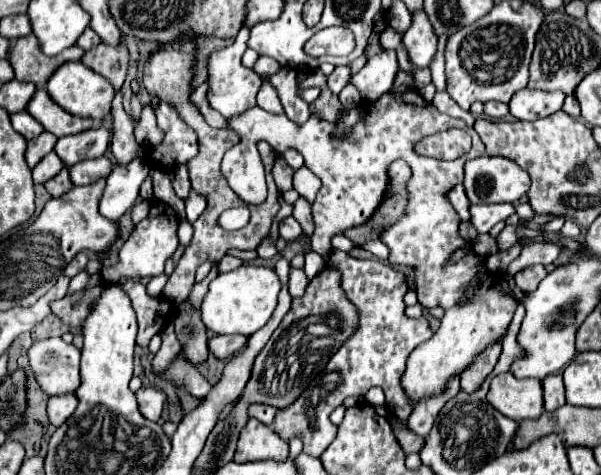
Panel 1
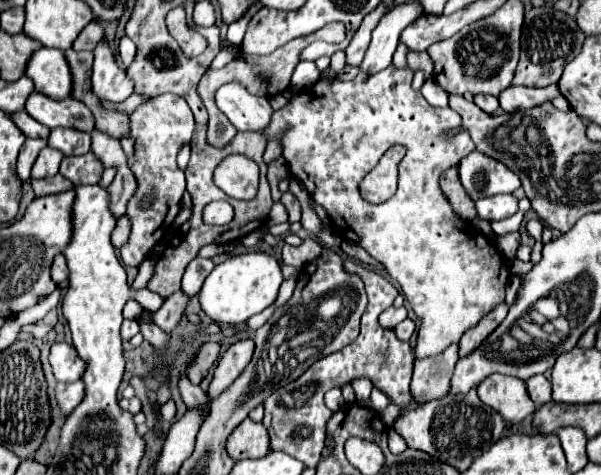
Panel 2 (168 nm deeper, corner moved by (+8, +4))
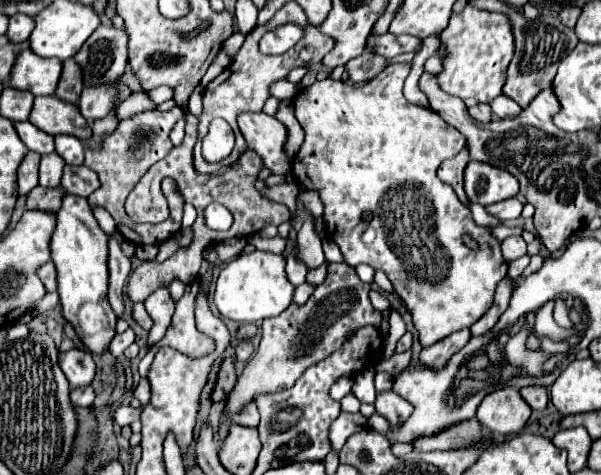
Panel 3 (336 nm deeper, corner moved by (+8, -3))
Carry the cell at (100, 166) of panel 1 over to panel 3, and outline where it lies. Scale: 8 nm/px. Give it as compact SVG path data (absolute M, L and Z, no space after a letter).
M66 165L60 185L66 189L66 193L88 197L94 189L100 187L100 181L98 175L86 165L78 165L78 167Z

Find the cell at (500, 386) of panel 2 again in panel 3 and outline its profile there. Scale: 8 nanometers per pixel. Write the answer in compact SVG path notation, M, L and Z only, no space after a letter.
M504 387L488 393L478 407L478 421L496 435L514 435L520 433L530 417L526 401L520 397L520 391L514 387Z

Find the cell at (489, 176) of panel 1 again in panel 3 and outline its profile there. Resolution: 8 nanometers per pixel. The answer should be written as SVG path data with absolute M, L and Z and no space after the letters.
M470 161L464 169L464 189L472 203L492 205L516 197L520 185L518 179L504 169L480 161Z

